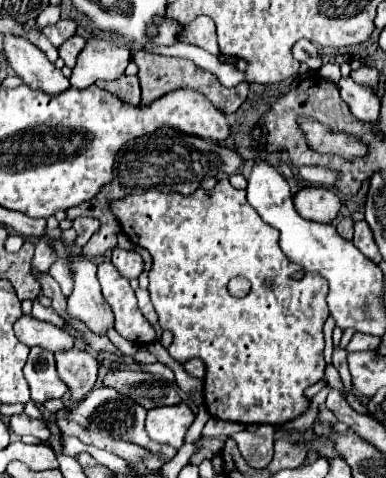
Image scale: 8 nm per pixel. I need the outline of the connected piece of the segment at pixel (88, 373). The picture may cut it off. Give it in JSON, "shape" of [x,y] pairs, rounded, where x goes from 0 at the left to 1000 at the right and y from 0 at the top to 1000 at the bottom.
{"shape":[[[187,728],[176,736],[145,741],[145,770],[155,795],[176,808],[187,841],[212,837],[244,808],[254,787],[249,749],[207,728]]]}

